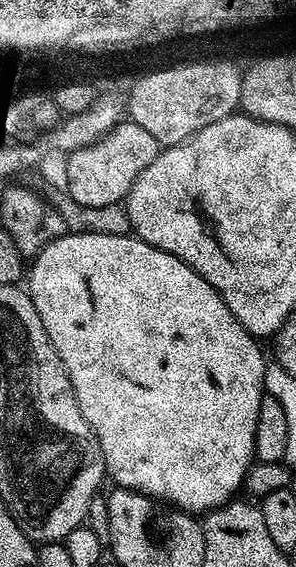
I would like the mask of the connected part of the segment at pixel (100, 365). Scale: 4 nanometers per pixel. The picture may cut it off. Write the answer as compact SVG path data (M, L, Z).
M66 232L62 238L57 238L51 244L47 244L38 252L36 258L32 259L31 265L27 270L27 282L29 278L29 286L27 285L27 293L30 300L35 304L35 312L39 312L39 320L43 320L43 328L47 328L47 336L51 340L51 344L55 348L55 352L61 357L61 362L65 366L67 376L71 380L71 384L75 388L75 396L79 400L79 408L83 412L83 416L87 420L87 424L91 424L91 428L95 432L95 436L101 445L103 452L103 460L105 461L105 473L110 479L114 478L116 485L128 490L138 490L141 494L147 494L150 498L156 498L178 510L186 512L208 512L217 509L219 506L225 505L234 497L233 494L237 489L241 490L251 466L255 459L253 449L255 448L255 424L259 420L259 404L263 395L266 393L264 386L264 376L267 367L267 360L261 355L258 339L248 334L243 328L243 324L239 324L239 320L231 312L231 308L227 308L227 304L219 296L219 292L215 292L215 288L211 288L211 284L207 284L207 280L203 280L203 276L199 276L195 271L183 264L183 260L179 260L175 256L171 256L167 252L163 252L159 248L155 248L151 244L141 241L136 236L129 234L79 234L76 232Z

